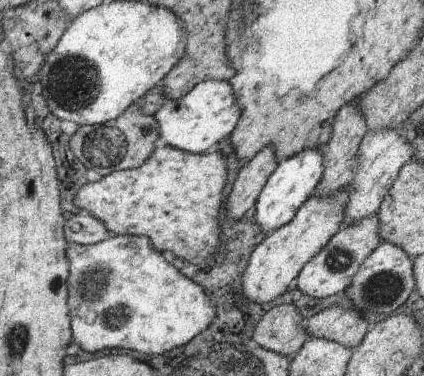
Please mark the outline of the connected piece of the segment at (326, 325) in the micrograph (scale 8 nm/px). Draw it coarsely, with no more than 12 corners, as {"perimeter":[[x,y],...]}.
{"perimeter":[[348,303],[306,320],[310,337],[353,350],[371,327]]}

